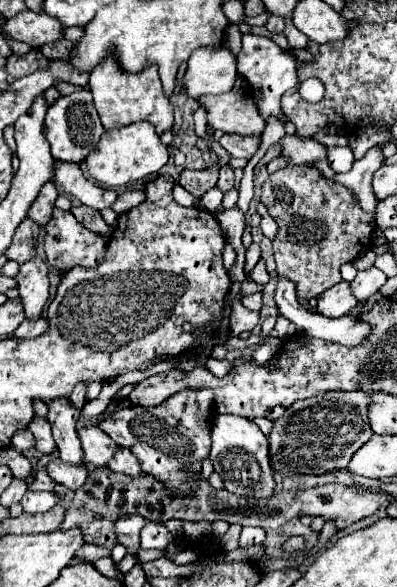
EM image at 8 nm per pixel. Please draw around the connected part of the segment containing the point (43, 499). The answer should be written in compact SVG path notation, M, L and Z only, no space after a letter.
M27 490L27 494L21 500L23 512L37 514L37 512L47 512L49 508L55 506L55 494L53 492L37 492L37 490Z

